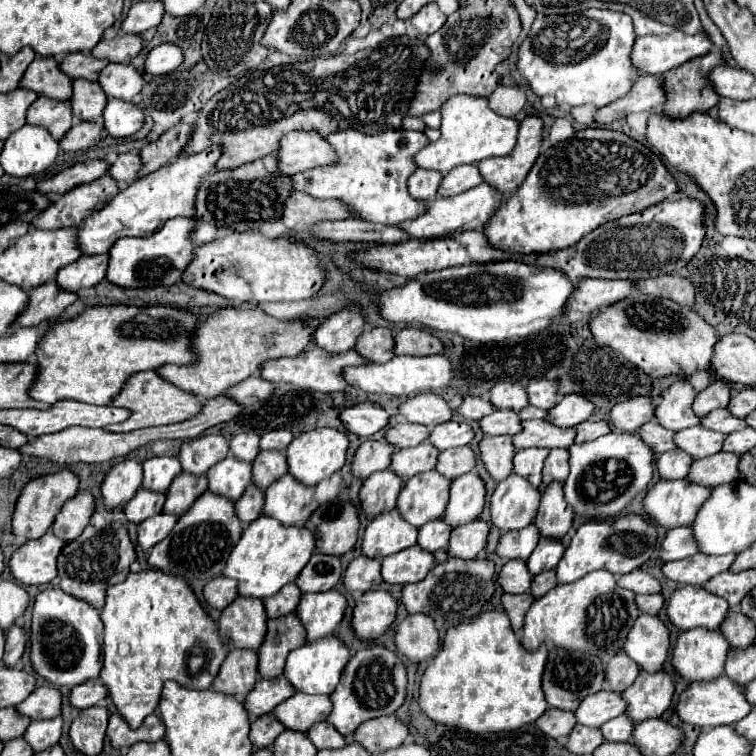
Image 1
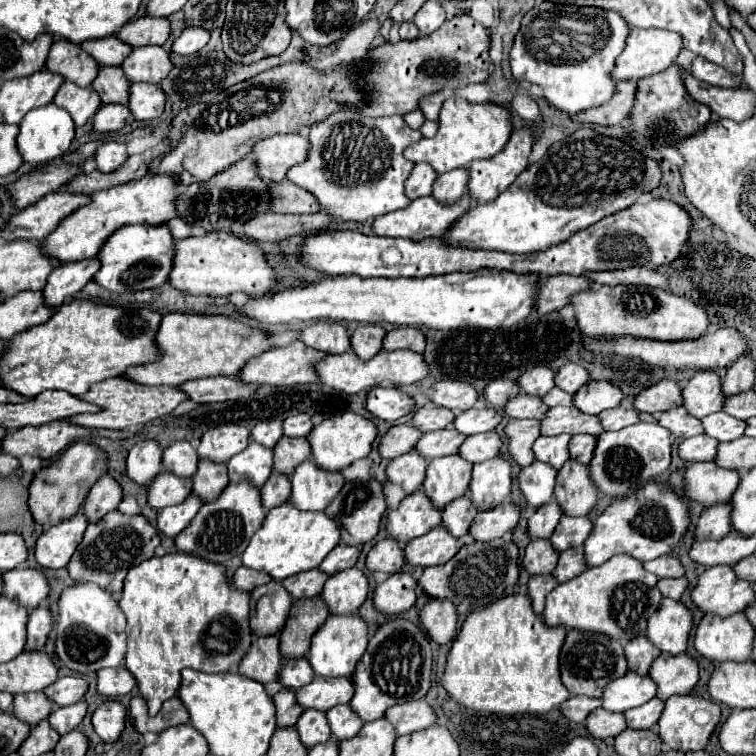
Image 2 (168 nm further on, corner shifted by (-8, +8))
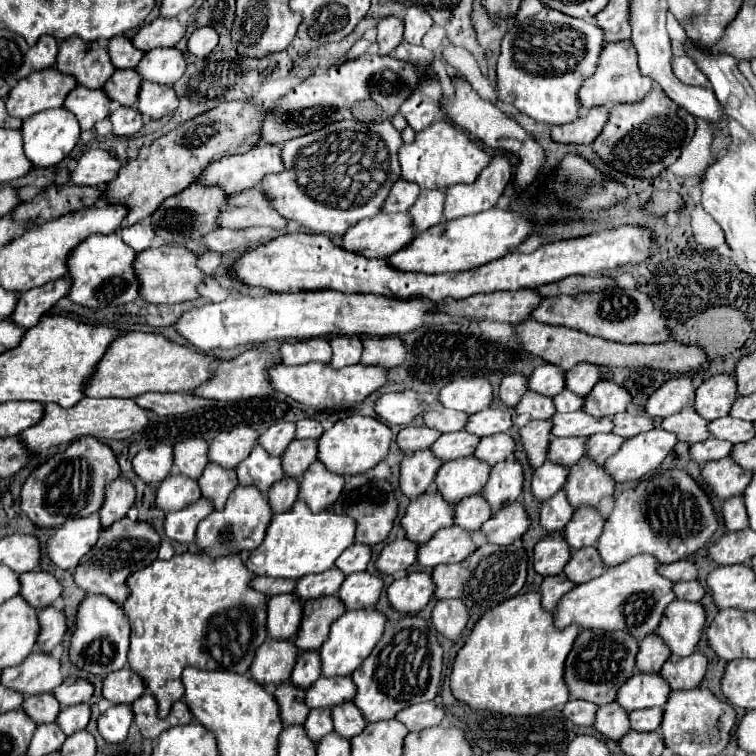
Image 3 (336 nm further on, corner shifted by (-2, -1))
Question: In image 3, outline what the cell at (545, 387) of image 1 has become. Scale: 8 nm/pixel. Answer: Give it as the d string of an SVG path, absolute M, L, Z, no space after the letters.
M583 364L575 366L575 370L569 370L565 374L565 388L579 396L587 396L597 382L599 382L599 366Z

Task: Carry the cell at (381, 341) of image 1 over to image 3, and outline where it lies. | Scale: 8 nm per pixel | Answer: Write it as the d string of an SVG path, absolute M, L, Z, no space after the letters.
M335 336L331 340L331 348L333 348L333 358L331 358L333 368L345 368L345 366L353 366L361 362L361 352L363 352L361 338Z

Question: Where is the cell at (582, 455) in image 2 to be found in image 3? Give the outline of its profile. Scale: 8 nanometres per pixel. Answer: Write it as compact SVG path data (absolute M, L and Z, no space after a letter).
M593 434L587 438L585 444L585 456L589 456L593 462L603 464L611 454L615 454L615 450L619 450L623 438L619 438L617 434Z

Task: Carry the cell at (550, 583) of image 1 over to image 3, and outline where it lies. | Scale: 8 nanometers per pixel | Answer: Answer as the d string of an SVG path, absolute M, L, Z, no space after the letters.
M583 548L571 552L571 558L563 568L563 574L573 584L583 584L591 578L597 578L599 574L603 574L603 562L599 558L599 552L595 548Z

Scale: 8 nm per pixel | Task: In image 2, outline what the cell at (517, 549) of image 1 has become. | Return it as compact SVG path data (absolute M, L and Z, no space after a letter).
M553 499L553 501L549 501L549 505L541 505L541 509L537 509L529 517L529 529L527 531L535 539L549 539L561 517L563 517L563 511L561 511L559 503Z

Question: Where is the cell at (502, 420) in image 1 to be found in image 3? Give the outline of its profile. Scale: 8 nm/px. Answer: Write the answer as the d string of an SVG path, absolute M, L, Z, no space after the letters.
M527 392L521 402L515 406L517 414L529 414L531 420L549 420L555 414L555 406L551 402L551 398L535 394L535 392Z

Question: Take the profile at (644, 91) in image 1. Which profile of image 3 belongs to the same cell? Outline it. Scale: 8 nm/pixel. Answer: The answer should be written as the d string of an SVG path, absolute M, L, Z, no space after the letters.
M595 106L587 112L587 116L581 116L579 120L567 124L567 126L553 126L551 138L565 144L591 144L601 134L603 126L607 124L609 108L607 106Z

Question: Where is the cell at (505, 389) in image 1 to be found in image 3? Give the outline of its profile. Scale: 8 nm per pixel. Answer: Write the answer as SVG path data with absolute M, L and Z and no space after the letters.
M543 364L533 370L527 386L529 386L529 390L533 390L537 394L555 396L565 388L565 382L563 382L563 374L559 368L555 368L553 364Z

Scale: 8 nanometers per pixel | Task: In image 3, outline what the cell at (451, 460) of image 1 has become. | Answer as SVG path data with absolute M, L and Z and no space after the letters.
M495 434L495 436L483 438L483 440L477 444L473 456L475 456L477 460L481 460L481 462L493 466L495 462L505 460L507 454L513 452L513 448L515 448L515 442L513 442L513 438L511 438L509 434Z

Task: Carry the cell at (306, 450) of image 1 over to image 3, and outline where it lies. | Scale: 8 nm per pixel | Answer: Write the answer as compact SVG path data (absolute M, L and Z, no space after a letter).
M349 416L347 422L339 420L333 424L331 430L321 434L321 438L317 440L317 446L319 446L317 458L333 474L339 474L339 476L363 474L387 456L389 442L391 442L391 430L383 422L367 416Z

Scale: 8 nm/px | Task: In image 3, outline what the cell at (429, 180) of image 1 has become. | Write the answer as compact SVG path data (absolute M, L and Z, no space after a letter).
M399 178L395 186L391 188L391 194L387 196L387 202L383 206L385 212L407 212L411 204L415 204L415 198L419 196L421 188L415 182L407 182Z

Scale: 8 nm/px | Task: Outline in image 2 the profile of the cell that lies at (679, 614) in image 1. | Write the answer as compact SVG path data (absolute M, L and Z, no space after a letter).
M715 565L699 575L691 599L701 611L727 617L745 611L755 601L755 593L749 581L735 577L731 565Z

